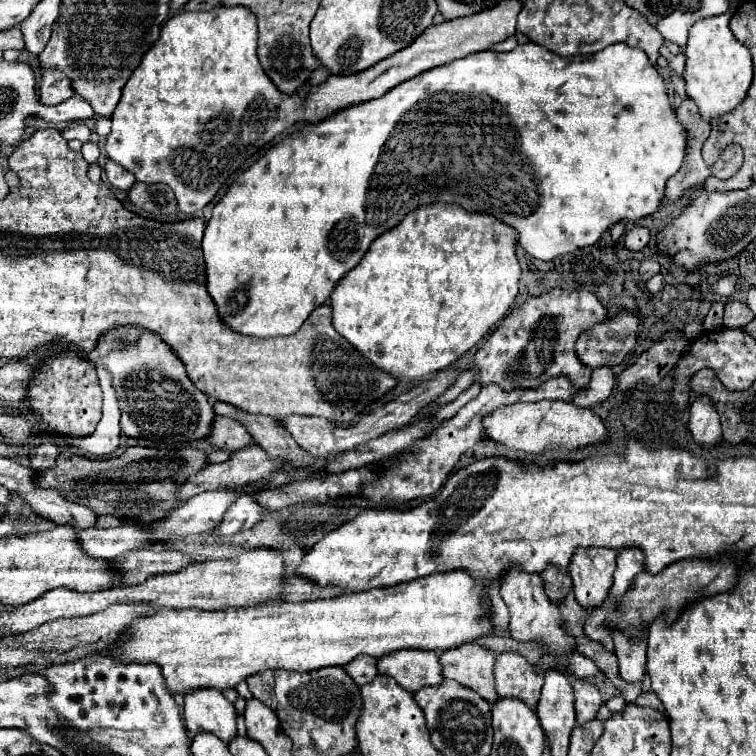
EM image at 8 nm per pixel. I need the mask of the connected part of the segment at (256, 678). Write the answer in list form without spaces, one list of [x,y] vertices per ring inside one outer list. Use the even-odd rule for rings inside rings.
[[[265,671],[263,675],[251,675],[247,679],[249,691],[253,693],[255,699],[265,703],[267,707],[275,709],[275,693],[273,693],[273,671]]]

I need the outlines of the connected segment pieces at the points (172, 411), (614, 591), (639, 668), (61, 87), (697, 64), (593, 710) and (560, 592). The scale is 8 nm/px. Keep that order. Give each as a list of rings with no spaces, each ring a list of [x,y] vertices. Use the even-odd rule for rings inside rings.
[[[115,327],[105,331],[87,355],[91,363],[107,367],[121,409],[121,431],[127,437],[163,445],[205,441],[211,435],[215,411],[187,377],[181,359],[153,331],[143,327]]]
[[[623,549],[621,553],[617,553],[615,579],[613,579],[613,587],[609,591],[609,597],[615,597],[617,605],[619,605],[619,599],[629,591],[633,577],[641,569],[643,569],[643,553],[639,549]]]
[[[613,631],[614,652],[618,659],[619,675],[627,683],[643,681],[646,674],[647,639],[633,641],[624,636],[622,631]]]
[[[43,69],[39,79],[39,101],[43,105],[59,105],[73,95],[71,79],[57,69]]]
[[[731,11],[721,15],[697,19],[689,29],[689,39],[685,47],[685,91],[703,111],[703,119],[713,119],[715,115],[723,115],[733,111],[735,105],[743,101],[753,81],[753,65],[749,49],[735,39],[729,29]]]
[[[575,679],[573,681],[575,689],[575,717],[577,725],[585,725],[587,721],[597,717],[597,711],[601,707],[601,695],[595,683],[585,681],[585,679]]]
[[[547,567],[541,573],[541,579],[543,579],[543,587],[545,587],[549,601],[555,605],[559,605],[571,591],[571,577],[555,571],[555,567]]]

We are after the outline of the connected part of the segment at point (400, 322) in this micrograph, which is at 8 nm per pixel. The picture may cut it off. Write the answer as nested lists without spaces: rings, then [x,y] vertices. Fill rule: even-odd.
[[[431,203],[431,205],[417,207],[415,211],[407,213],[405,219],[397,227],[393,227],[391,231],[387,231],[385,235],[375,239],[375,243],[371,243],[371,247],[369,247],[367,255],[361,259],[361,263],[339,281],[339,287],[335,287],[335,291],[331,295],[333,327],[351,345],[355,345],[355,349],[361,355],[367,355],[367,359],[371,359],[371,363],[383,367],[383,371],[391,371],[391,375],[395,375],[399,379],[421,379],[431,373],[437,373],[443,367],[455,363],[469,349],[473,349],[489,333],[489,329],[495,327],[507,315],[509,307],[513,305],[513,301],[517,297],[517,285],[519,285],[519,273],[521,273],[519,261],[515,255],[515,247],[517,247],[517,231],[513,227],[505,225],[503,221],[495,219],[493,215],[467,211],[461,205],[447,205],[447,203]]]

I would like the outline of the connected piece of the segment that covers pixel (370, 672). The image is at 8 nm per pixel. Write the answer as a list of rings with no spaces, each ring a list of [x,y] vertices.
[[[360,655],[347,663],[345,667],[347,675],[351,675],[351,679],[355,679],[355,683],[361,687],[361,685],[367,685],[375,679],[377,675],[377,659],[371,656]]]

